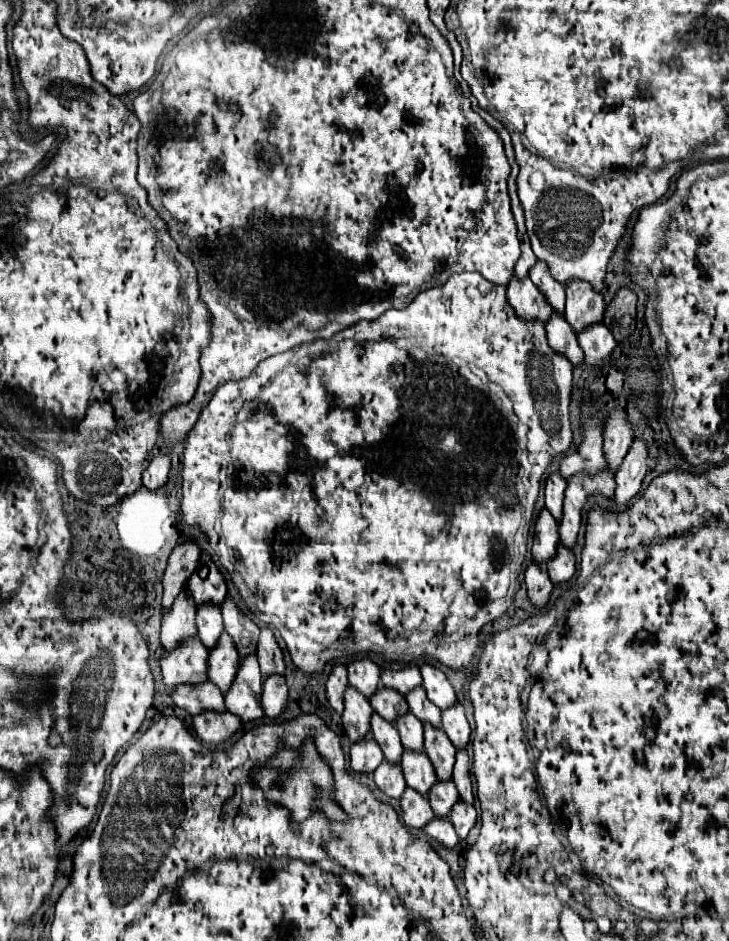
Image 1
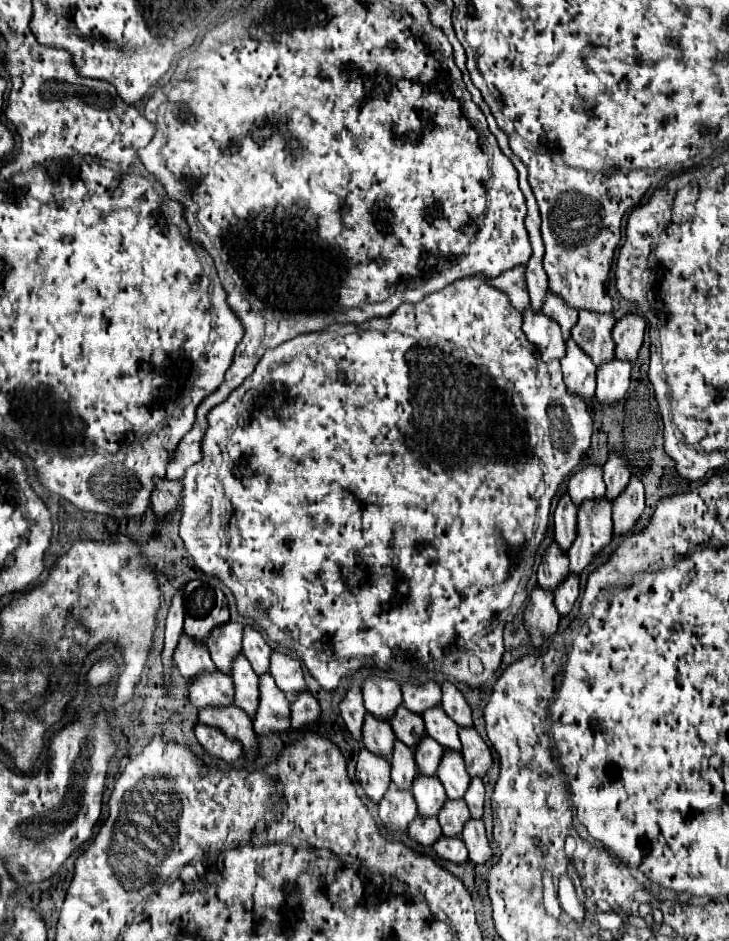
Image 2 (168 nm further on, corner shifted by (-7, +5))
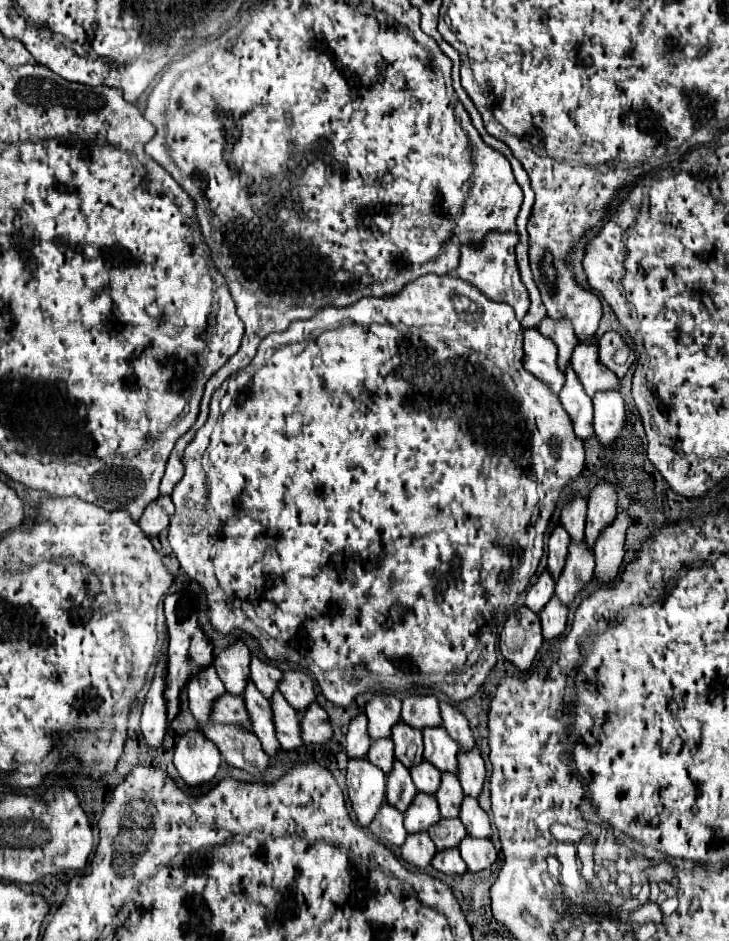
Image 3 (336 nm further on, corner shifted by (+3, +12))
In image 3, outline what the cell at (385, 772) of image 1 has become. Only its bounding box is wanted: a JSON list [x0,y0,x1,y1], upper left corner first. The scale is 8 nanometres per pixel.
[368,804,408,848]

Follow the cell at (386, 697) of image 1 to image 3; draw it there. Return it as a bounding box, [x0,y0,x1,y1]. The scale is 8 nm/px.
[392,722,424,768]

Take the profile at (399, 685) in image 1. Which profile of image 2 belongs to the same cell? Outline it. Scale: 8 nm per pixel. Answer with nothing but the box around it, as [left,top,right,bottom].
[402,679,442,713]

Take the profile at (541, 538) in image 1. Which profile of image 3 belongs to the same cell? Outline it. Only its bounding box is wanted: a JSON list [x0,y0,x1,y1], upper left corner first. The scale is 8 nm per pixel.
[524,570,554,614]

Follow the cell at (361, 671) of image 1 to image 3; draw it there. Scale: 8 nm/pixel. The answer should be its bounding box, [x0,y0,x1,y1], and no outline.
[366,696,402,740]

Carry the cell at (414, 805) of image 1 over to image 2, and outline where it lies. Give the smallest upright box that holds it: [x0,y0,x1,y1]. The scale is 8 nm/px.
[408,815,442,847]

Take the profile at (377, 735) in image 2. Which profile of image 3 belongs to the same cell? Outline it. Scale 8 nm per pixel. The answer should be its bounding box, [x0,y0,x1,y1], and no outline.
[368,738,394,774]

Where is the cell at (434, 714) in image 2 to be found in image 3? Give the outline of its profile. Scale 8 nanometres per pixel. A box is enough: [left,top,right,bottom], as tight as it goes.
[424,728,458,772]

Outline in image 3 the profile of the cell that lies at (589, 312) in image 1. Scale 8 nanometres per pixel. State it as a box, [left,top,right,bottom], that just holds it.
[572,340,620,398]

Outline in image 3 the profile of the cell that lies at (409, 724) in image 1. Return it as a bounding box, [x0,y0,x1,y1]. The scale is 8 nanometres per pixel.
[410,760,442,796]

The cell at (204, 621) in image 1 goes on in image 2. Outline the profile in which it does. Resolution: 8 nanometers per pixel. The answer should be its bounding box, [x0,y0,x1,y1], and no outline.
[206,621,242,673]

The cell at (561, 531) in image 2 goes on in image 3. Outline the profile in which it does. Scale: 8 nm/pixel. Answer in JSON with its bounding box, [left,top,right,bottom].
[548,526,570,580]

